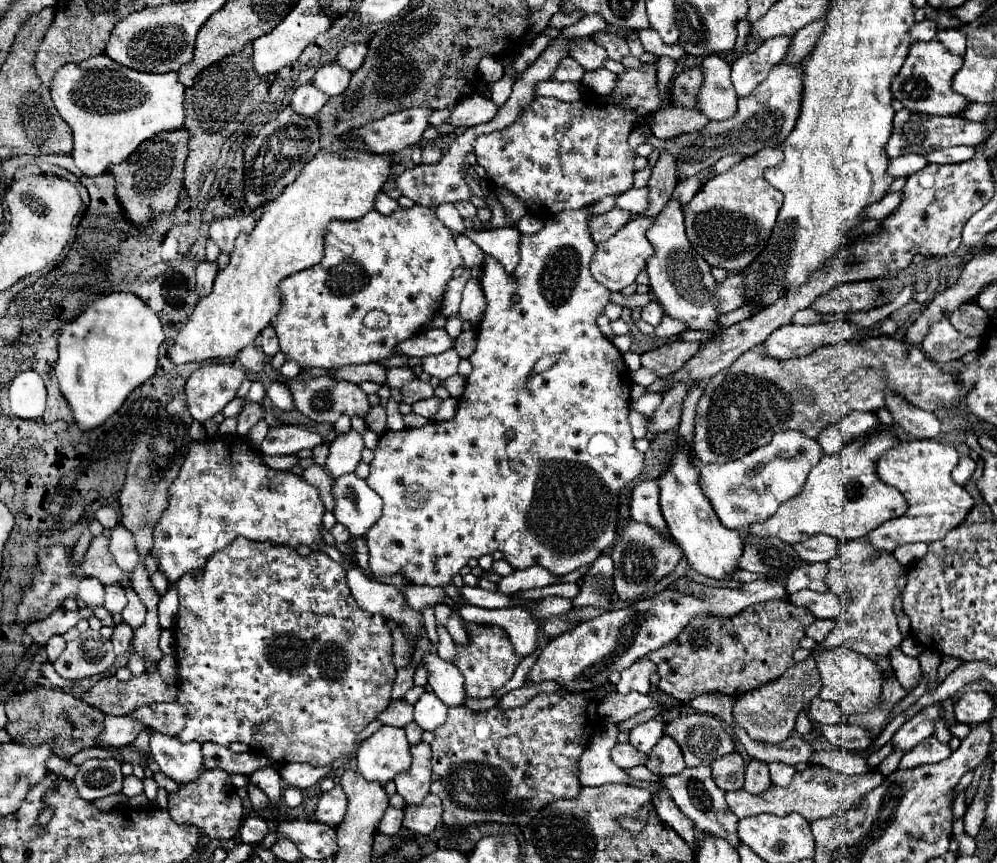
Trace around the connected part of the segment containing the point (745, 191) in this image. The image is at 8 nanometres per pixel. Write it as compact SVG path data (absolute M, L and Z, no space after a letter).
M781 146L763 148L761 152L743 158L741 164L735 164L727 172L705 182L693 200L683 206L687 238L707 264L727 272L739 272L765 248L771 238L777 212L783 204L783 194L763 178L763 170L779 164L781 158Z

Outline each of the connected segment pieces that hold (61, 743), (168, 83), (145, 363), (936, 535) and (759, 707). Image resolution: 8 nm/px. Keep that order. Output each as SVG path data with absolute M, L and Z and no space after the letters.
M33 686L15 692L5 702L5 710L9 718L5 730L13 742L23 744L53 742L53 754L57 754L63 760L71 758L83 748L93 748L97 744L97 736L103 730L105 718L101 710L93 710L91 706L85 706L85 702L75 698L71 692L53 686Z
M99 54L99 56L93 56L89 60L83 60L83 62L69 62L65 64L55 76L53 76L53 82L51 82L51 98L53 98L53 104L57 108L57 112L61 114L61 118L69 124L69 128L73 130L73 160L75 160L75 166L85 174L85 176L97 176L97 174L103 174L105 170L109 170L109 166L117 164L117 162L123 162L129 154L133 154L133 150L137 150L137 146L145 140L145 138L151 138L153 134L159 134L159 132L165 132L165 130L177 130L183 126L183 100L185 100L185 88L177 82L177 72L167 72L167 74L145 74L145 72L137 72L137 70L131 70L127 66L121 66L117 64L115 60L111 60L107 54Z
M113 292L99 298L63 326L55 376L81 430L101 426L137 386L155 374L157 350L163 340L159 316L133 292Z
M909 440L891 448L879 458L877 474L885 484L895 486L907 500L909 508L903 518L889 520L873 530L867 538L877 546L877 550L893 552L901 544L925 542L931 544L941 540L949 530L959 526L969 510L973 508L973 496L959 484L953 482L951 472L959 464L959 454L955 446L935 442L935 440Z
M813 654L795 664L793 668L789 668L783 676L779 676L773 682L767 682L747 694L743 694L741 698L737 698L735 708L733 708L733 716L735 722L753 738L753 740L761 740L765 744L779 744L781 740L787 740L793 732L797 714L801 712L801 708L805 706L805 702L811 702L821 690L821 678L817 674L815 668L815 658Z

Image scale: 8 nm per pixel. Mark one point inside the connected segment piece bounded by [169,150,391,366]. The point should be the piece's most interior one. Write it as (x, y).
(289, 237)

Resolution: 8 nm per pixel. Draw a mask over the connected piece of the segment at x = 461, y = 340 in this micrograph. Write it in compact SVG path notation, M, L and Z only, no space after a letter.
M463 330L455 340L455 350L459 352L461 358L469 358L475 350L475 344L477 344L475 332L473 330Z

